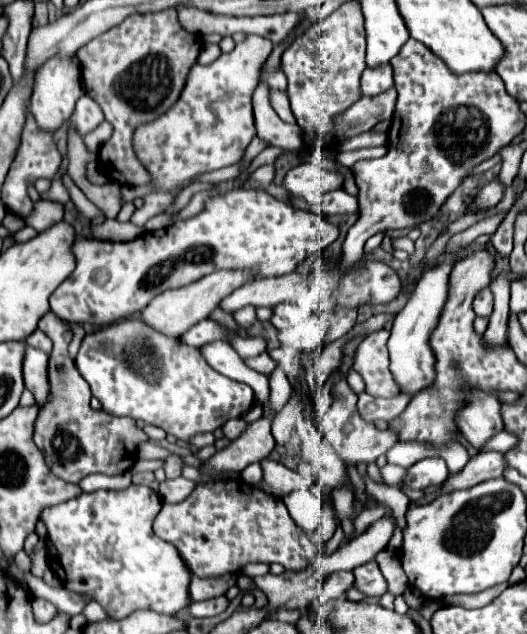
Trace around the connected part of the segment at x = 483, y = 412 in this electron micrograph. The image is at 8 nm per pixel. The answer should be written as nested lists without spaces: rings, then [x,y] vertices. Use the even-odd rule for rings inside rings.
[[[472,391],[466,407],[458,413],[458,425],[468,443],[482,451],[482,447],[504,429],[504,421],[500,417],[500,401],[486,393]]]

